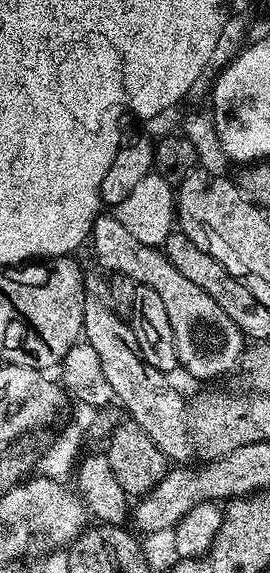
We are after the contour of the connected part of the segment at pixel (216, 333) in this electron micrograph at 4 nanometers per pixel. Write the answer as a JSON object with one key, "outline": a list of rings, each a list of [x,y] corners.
{"outline":[[[102,213],[93,222],[92,243],[93,255],[97,258],[96,266],[98,268],[109,273],[131,277],[138,285],[150,287],[155,289],[155,293],[159,293],[159,297],[167,309],[167,318],[171,320],[171,333],[175,333],[175,351],[182,372],[185,370],[187,374],[194,375],[197,379],[217,379],[220,375],[227,374],[236,363],[238,366],[242,362],[247,339],[242,335],[239,325],[235,325],[235,321],[231,321],[231,317],[227,317],[227,313],[223,313],[223,309],[219,309],[219,305],[215,305],[215,301],[211,301],[211,297],[207,297],[207,293],[203,293],[203,289],[199,289],[199,285],[191,285],[191,281],[187,281],[187,277],[183,277],[183,273],[179,273],[179,269],[175,269],[175,265],[171,265],[164,250],[148,247],[135,241],[135,237],[131,237],[131,233],[127,233],[127,229],[123,229],[123,225],[119,225],[116,214],[113,213]]]}

